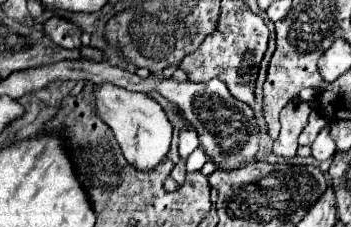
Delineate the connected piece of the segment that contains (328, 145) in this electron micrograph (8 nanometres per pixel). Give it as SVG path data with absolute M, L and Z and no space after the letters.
M325 127L325 129L317 135L315 143L311 145L311 155L313 155L317 161L325 161L325 159L329 159L329 157L335 155L335 143L333 143L333 139L329 137L329 127Z

